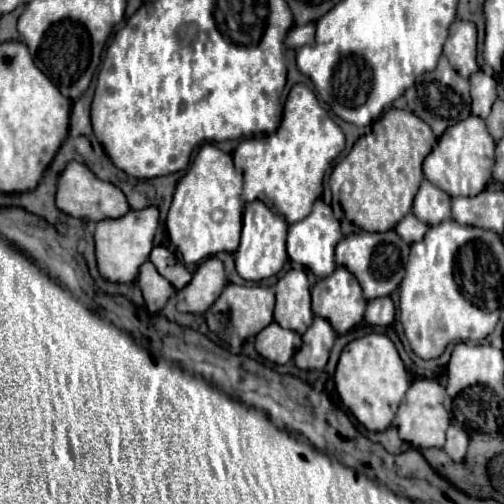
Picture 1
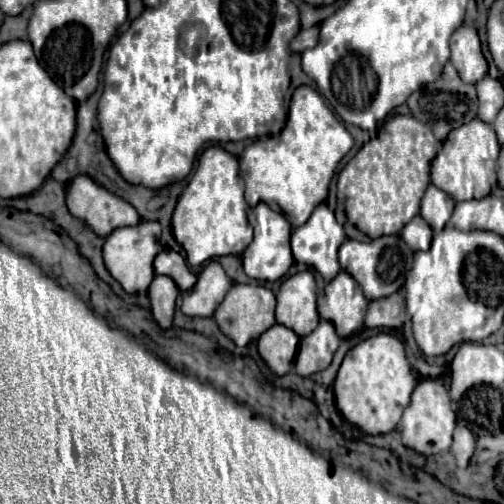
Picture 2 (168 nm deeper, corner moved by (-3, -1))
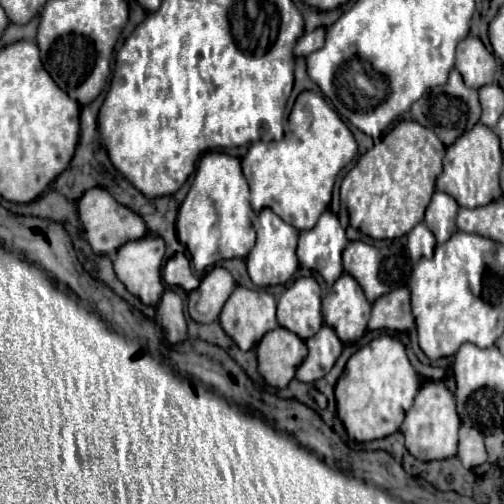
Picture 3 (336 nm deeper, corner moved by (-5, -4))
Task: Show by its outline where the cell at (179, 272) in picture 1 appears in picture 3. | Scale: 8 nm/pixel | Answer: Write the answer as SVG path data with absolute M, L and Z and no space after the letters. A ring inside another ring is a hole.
M173 254L163 266L163 280L167 286L181 286L185 292L191 292L199 286L199 280L191 272L191 264L185 254Z

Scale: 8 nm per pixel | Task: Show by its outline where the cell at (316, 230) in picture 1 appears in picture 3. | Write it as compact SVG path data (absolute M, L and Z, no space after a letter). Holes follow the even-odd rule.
M323 212L311 230L299 234L297 258L303 268L315 270L331 286L341 274L341 252L347 246L345 228L333 212Z

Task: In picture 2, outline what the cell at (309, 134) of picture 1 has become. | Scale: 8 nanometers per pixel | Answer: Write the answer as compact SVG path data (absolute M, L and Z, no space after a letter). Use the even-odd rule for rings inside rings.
M309 85L297 87L293 91L285 129L281 135L273 139L265 137L253 141L238 157L248 205L255 207L259 201L277 205L293 227L303 225L313 209L327 199L331 177L351 147L353 137L325 105L319 91Z

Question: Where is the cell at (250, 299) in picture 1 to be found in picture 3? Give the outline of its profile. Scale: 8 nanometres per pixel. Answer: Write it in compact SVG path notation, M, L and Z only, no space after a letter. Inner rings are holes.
M237 286L223 306L219 322L241 350L251 350L263 334L275 330L275 298L265 290Z

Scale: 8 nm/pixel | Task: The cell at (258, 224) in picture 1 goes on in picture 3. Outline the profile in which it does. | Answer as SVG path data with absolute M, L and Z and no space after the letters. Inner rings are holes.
M265 208L259 212L259 228L257 228L257 244L249 252L245 264L249 278L255 286L275 286L275 284L285 284L293 272L297 270L295 262L295 248L297 242L295 238L299 236L297 228L291 228L291 224L283 222L273 210Z

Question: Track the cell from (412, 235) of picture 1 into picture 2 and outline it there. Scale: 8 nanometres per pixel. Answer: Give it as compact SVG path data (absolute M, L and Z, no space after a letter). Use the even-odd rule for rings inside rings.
M421 215L413 217L413 221L409 221L405 225L405 229L401 231L401 239L413 249L413 251L421 251L421 249L429 249L429 241L433 239L433 231L431 227L423 221Z

